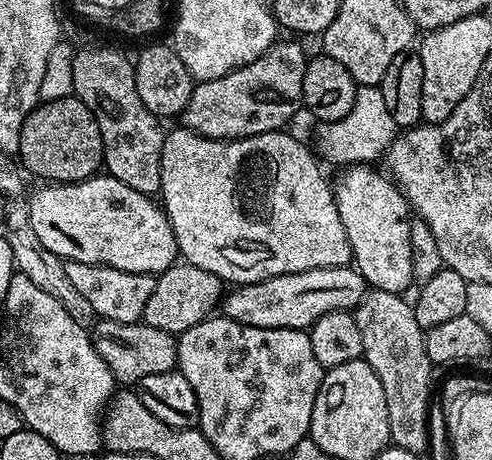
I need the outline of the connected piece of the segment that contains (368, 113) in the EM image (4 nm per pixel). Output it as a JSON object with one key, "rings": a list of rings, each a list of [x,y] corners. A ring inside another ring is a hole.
{"rings":[[[379,86],[356,87],[353,107],[349,114],[332,124],[320,123],[319,148],[317,152],[324,161],[332,160],[338,166],[350,166],[352,164],[370,165],[375,159],[386,153],[388,144],[395,139],[397,129],[389,110],[385,106],[385,94]]]}

